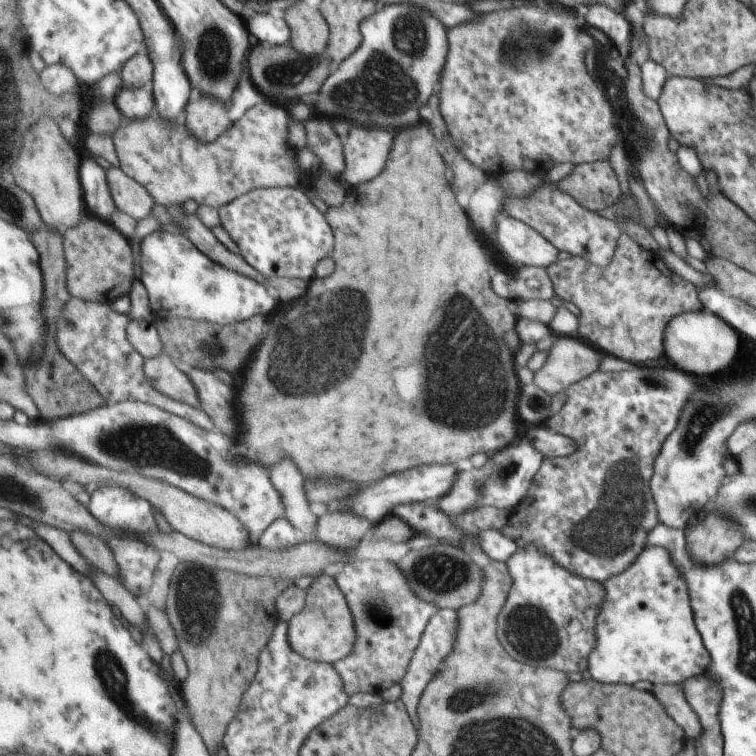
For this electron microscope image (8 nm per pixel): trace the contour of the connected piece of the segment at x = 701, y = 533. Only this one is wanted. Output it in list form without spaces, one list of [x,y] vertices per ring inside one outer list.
[[[707,514],[697,525],[683,531],[692,562],[710,566],[732,557],[746,539],[736,522],[720,514]]]

